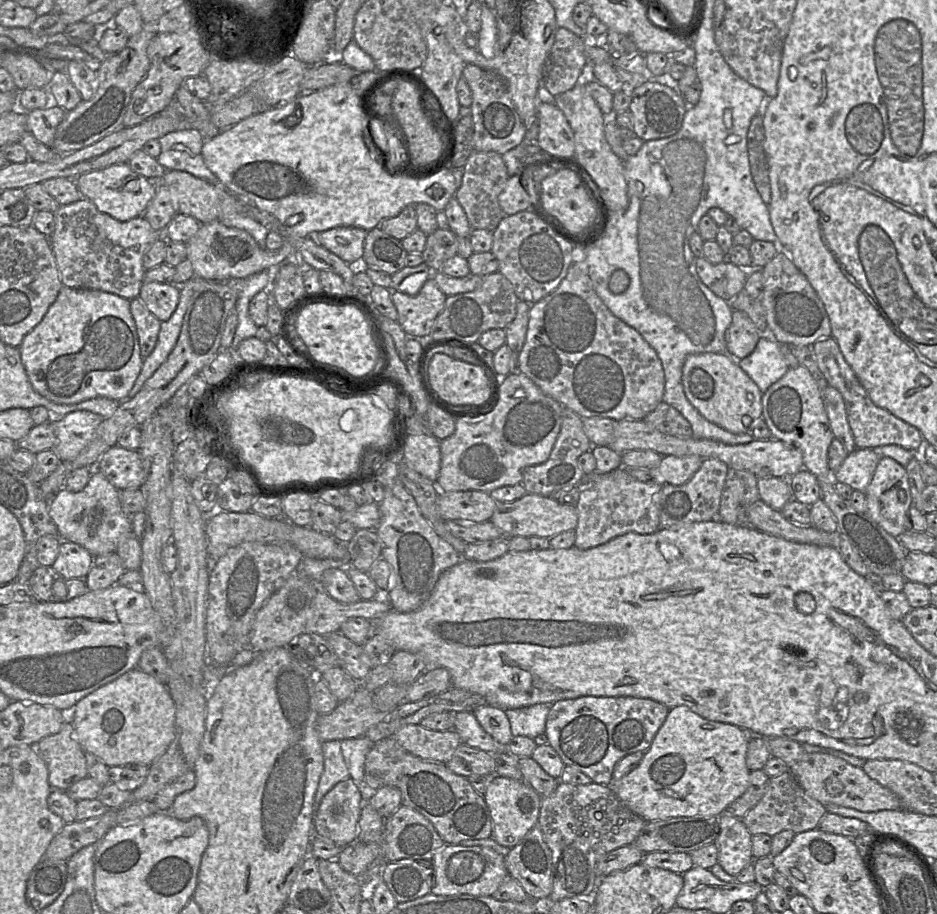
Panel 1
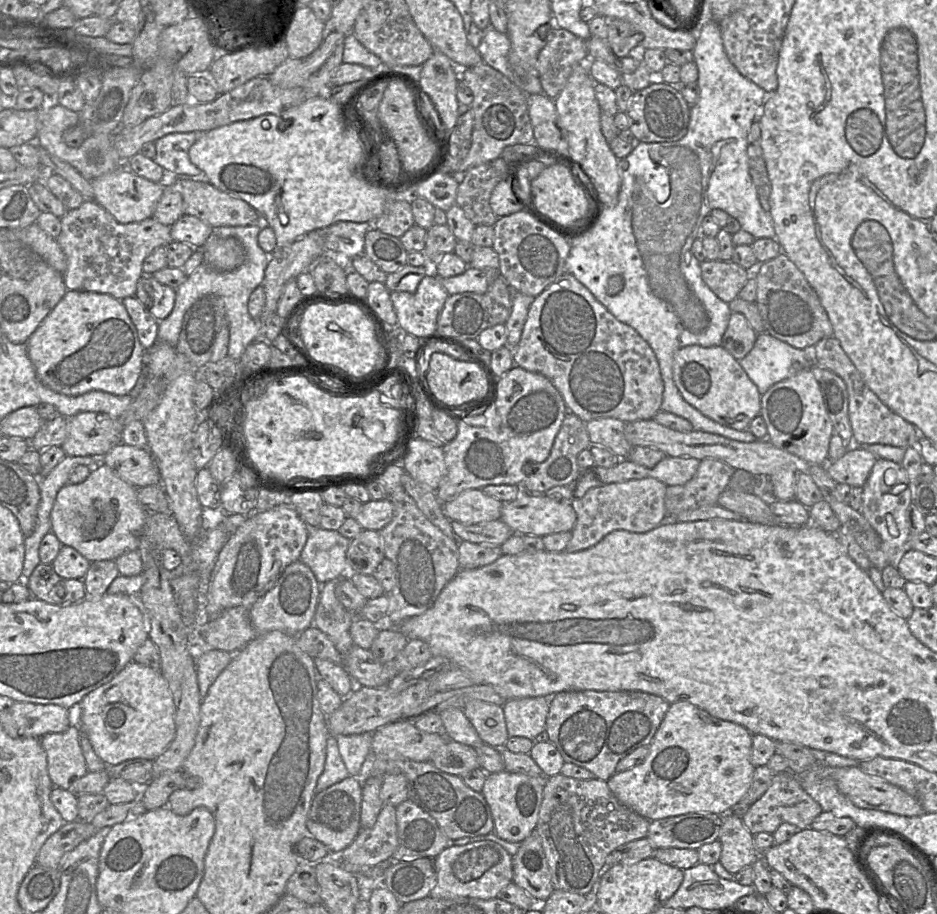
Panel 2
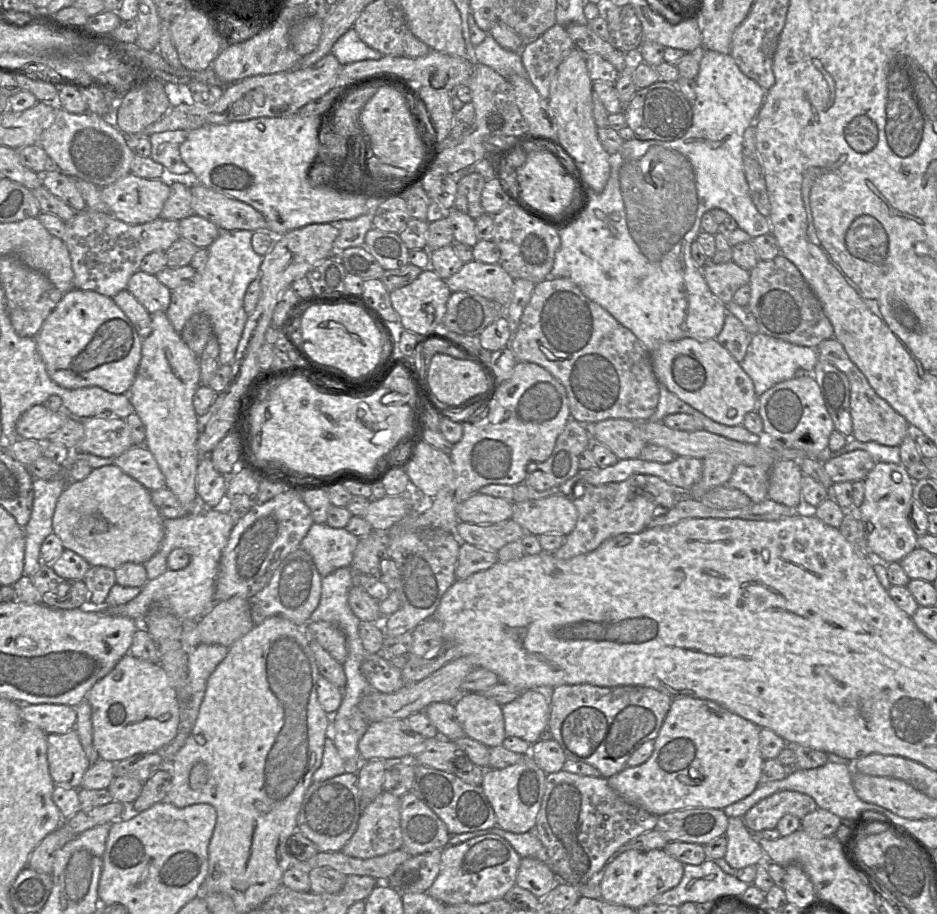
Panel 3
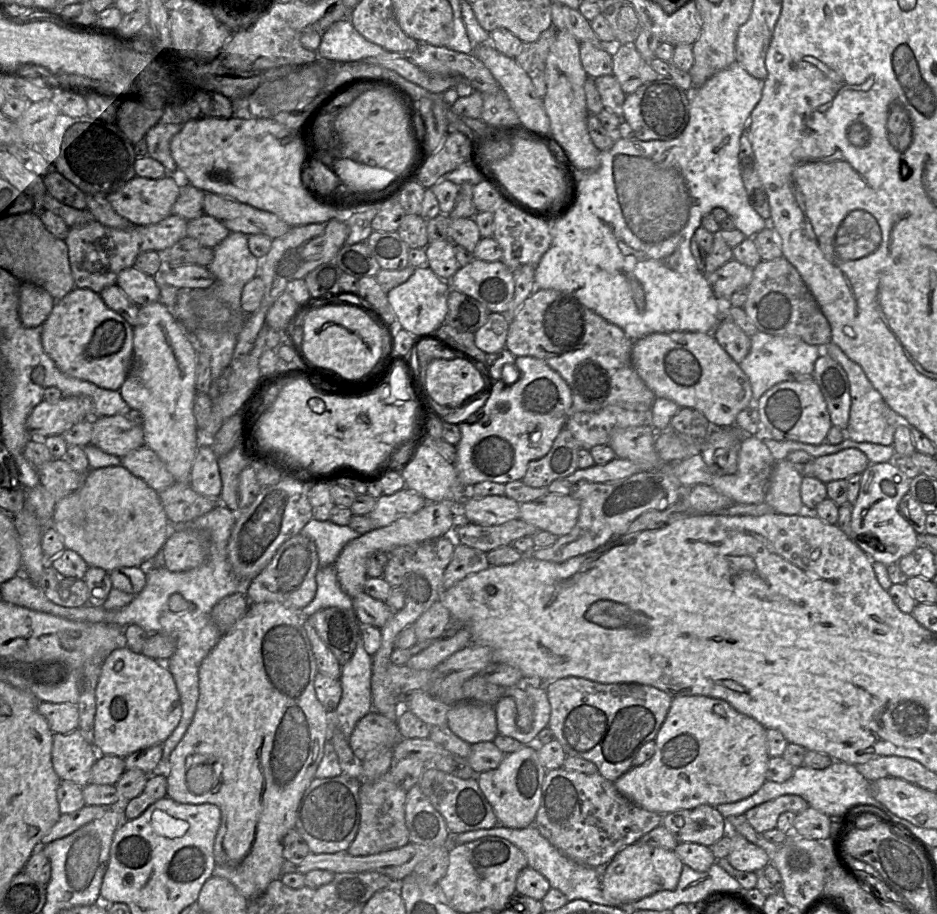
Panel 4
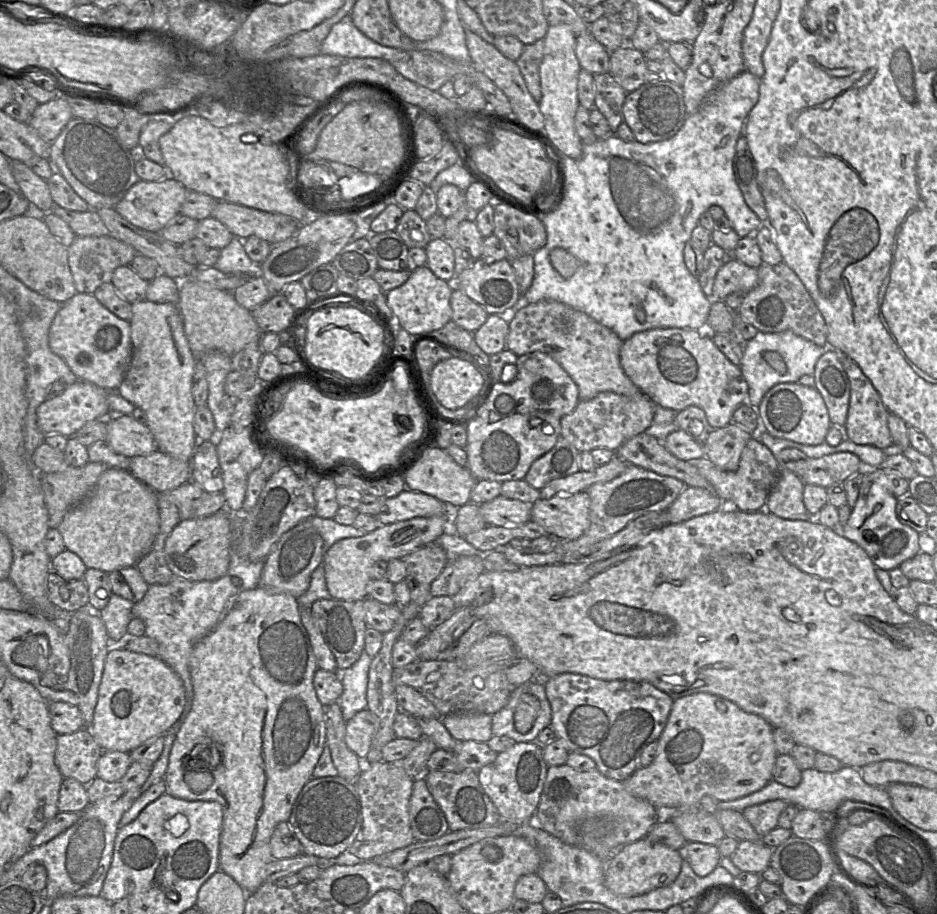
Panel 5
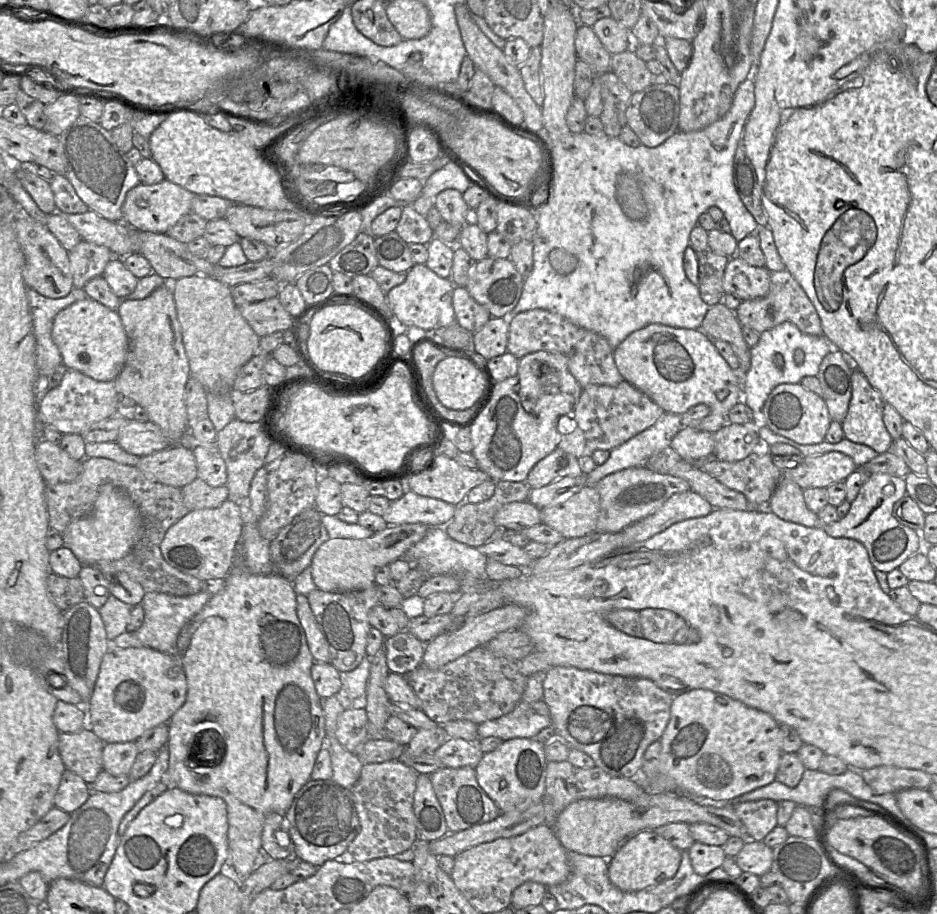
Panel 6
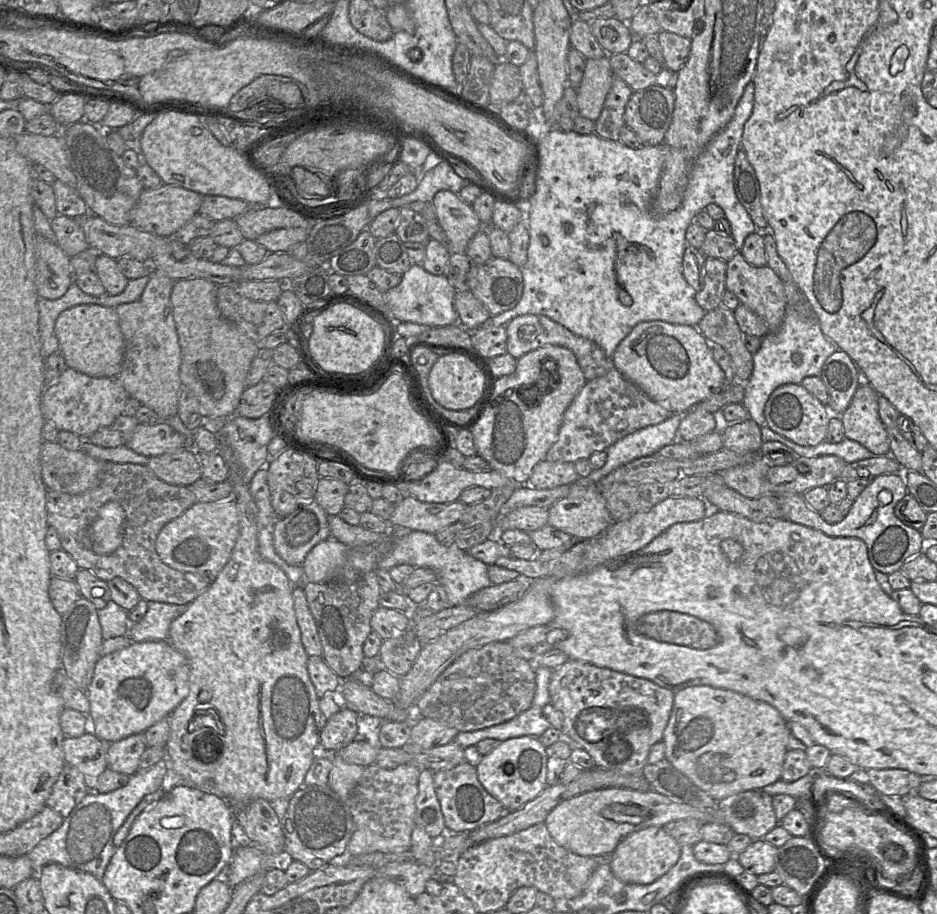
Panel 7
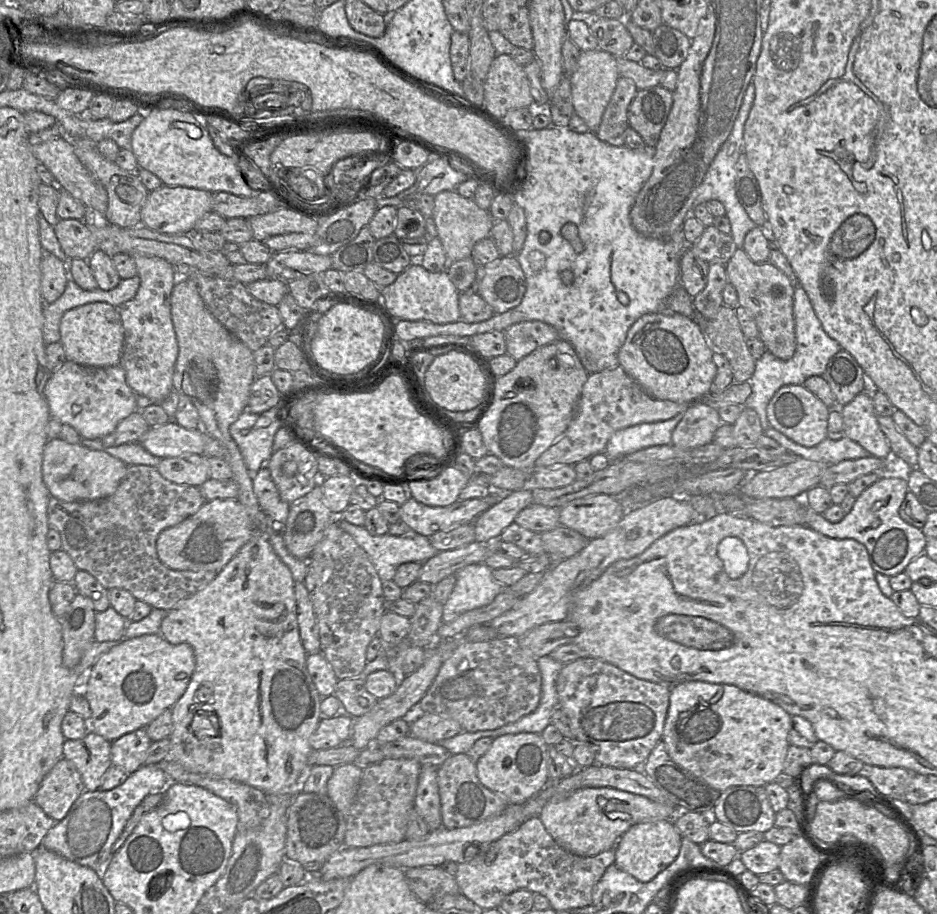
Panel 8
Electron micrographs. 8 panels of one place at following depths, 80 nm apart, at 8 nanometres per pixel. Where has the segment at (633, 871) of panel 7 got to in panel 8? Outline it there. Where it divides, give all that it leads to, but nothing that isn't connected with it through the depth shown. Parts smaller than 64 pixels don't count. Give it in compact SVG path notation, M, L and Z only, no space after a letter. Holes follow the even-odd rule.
M658 820L633 825L617 842L615 866L640 882L652 880L667 868L679 855L682 835L673 820Z

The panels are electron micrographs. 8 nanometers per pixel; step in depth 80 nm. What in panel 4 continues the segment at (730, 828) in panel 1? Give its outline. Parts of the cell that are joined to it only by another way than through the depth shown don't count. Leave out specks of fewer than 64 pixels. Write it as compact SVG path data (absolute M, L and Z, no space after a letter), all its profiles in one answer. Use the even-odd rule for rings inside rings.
M731 832L732 849L726 857L739 871L762 872L771 862L768 852L747 840L743 835Z

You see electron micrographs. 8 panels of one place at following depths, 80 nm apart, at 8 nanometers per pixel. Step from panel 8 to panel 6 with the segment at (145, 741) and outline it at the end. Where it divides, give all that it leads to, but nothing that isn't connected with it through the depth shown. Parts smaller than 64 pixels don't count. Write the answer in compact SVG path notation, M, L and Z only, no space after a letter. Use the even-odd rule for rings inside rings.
M136 741L105 744L103 770L113 776L128 776L138 754Z

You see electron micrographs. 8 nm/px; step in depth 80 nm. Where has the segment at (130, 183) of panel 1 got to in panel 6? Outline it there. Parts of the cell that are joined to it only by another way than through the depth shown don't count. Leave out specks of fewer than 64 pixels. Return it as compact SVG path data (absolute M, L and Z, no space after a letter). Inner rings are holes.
M167 179L152 185L141 182L126 194L122 205L123 221L139 231L166 234L181 217L191 212L195 195Z

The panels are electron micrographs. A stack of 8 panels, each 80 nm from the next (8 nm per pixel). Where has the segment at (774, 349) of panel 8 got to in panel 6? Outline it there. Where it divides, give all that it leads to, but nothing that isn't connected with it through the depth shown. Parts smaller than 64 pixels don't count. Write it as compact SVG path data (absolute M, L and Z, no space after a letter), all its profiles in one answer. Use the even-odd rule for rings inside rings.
M738 256L729 258L723 276L725 294L743 300L753 300L767 295L771 272L764 267L754 267Z

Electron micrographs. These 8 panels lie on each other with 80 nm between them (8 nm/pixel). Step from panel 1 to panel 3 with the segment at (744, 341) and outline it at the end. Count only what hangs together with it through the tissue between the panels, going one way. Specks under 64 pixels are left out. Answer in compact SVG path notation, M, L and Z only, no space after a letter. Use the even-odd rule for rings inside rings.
M727 313L724 326L716 340L740 363L746 356L752 335L735 316Z

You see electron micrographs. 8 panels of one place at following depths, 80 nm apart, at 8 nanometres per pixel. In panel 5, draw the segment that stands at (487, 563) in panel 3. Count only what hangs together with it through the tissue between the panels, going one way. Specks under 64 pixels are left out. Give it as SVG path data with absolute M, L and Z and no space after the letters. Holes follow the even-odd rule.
M460 556L448 562L439 576L431 583L431 596L453 597L467 582L475 579L484 571L483 556Z

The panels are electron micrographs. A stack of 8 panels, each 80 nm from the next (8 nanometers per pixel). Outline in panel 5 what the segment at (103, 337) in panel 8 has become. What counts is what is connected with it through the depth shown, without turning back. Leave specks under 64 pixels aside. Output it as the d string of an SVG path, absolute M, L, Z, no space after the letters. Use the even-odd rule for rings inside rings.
M76 293L55 315L49 346L77 376L107 391L116 391L131 356L130 323L104 307L93 294Z

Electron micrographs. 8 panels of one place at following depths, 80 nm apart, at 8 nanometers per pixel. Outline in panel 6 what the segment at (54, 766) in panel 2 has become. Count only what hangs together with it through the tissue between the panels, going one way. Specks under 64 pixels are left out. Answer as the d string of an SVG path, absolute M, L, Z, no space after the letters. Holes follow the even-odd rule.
M91 729L59 736L59 752L66 770L79 775L88 785L93 784L103 770L104 745Z

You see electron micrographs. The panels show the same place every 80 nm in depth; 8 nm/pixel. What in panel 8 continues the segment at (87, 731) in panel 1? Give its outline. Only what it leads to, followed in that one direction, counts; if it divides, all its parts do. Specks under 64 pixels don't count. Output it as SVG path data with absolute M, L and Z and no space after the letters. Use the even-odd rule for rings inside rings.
M161 634L122 639L102 654L87 673L83 695L88 700L92 712L89 732L95 732L113 742L125 734L146 728L165 710L172 709L185 693L195 665L194 650L188 643L171 644Z

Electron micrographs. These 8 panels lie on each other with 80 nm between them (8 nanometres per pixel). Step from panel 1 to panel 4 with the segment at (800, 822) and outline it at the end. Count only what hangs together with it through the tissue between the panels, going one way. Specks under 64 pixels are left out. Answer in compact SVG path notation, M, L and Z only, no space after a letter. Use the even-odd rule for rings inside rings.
M785 794L749 809L744 815L757 832L764 833L777 827L782 813L792 811L799 814L808 807L809 803L801 796Z

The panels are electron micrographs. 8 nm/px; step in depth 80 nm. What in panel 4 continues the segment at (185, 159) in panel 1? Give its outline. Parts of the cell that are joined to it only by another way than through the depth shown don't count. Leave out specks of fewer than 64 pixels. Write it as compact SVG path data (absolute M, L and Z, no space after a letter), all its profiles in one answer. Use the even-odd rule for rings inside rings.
M158 123L145 135L148 156L162 163L167 172L179 170L170 151L170 142L183 124Z

